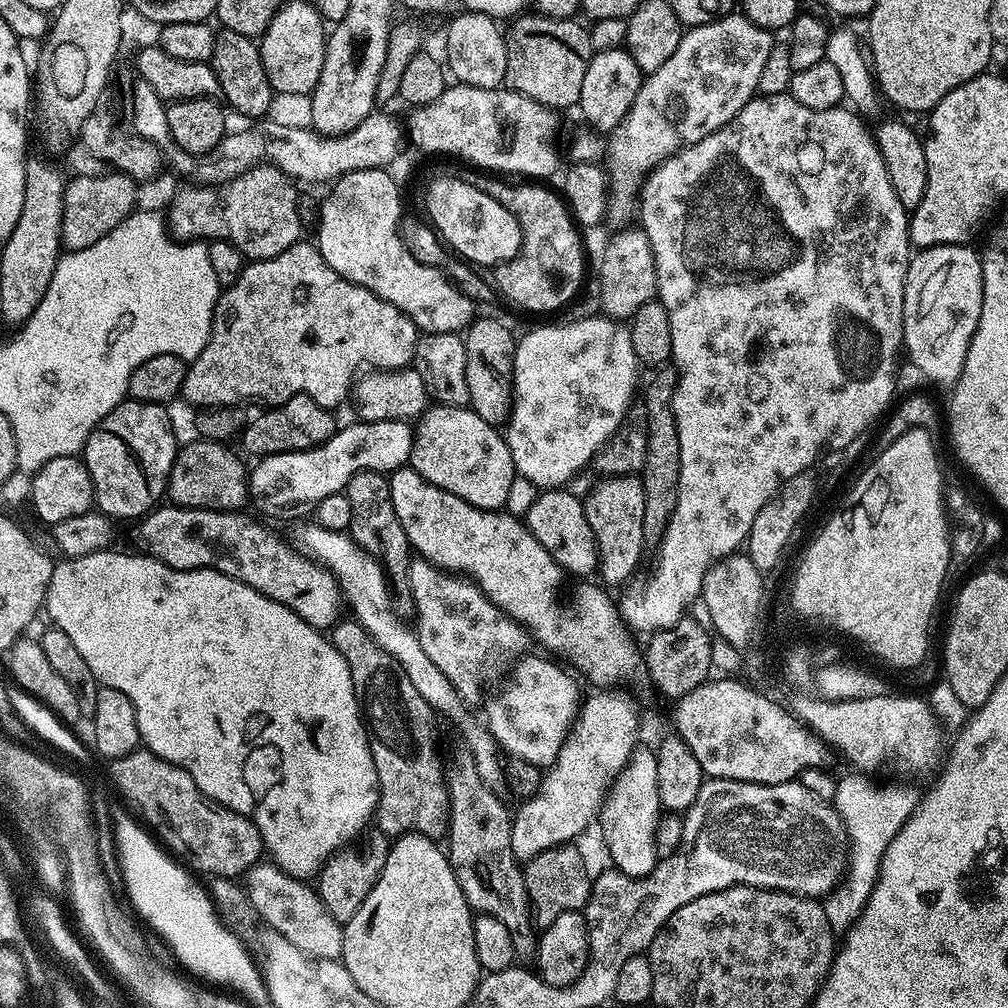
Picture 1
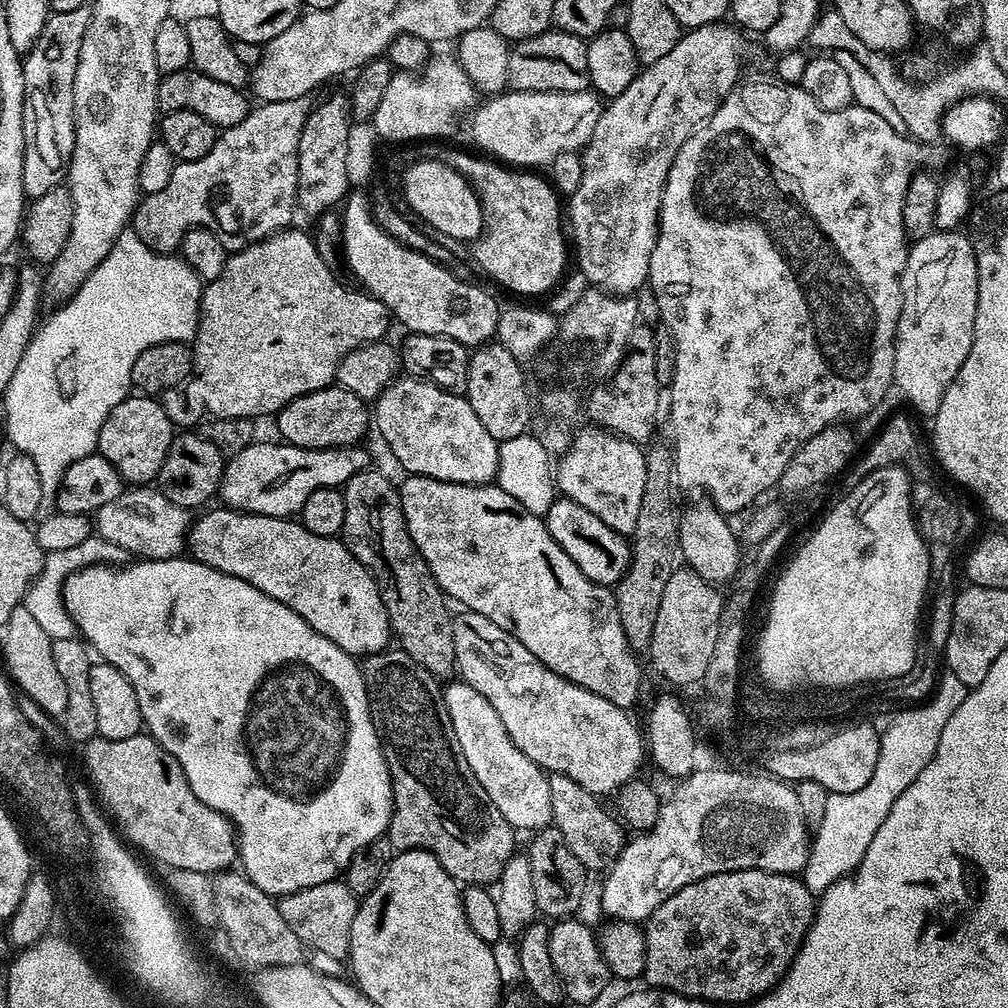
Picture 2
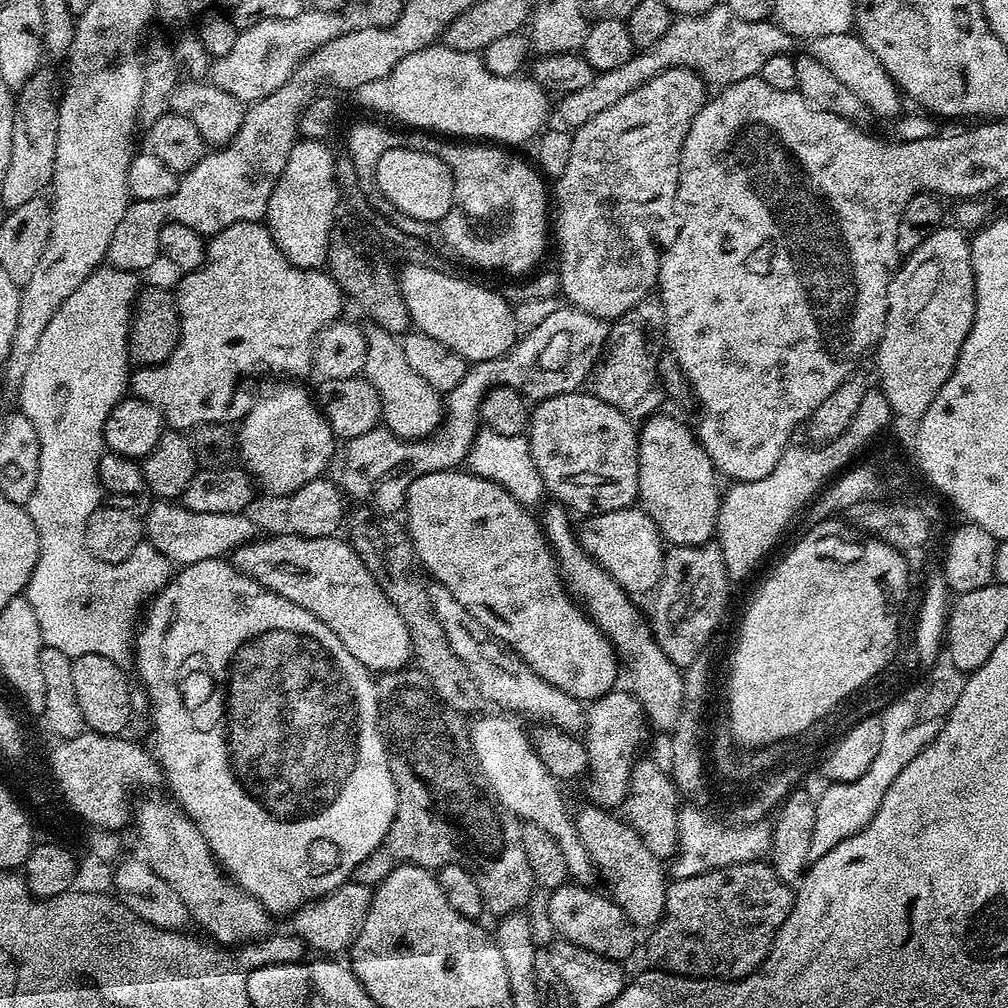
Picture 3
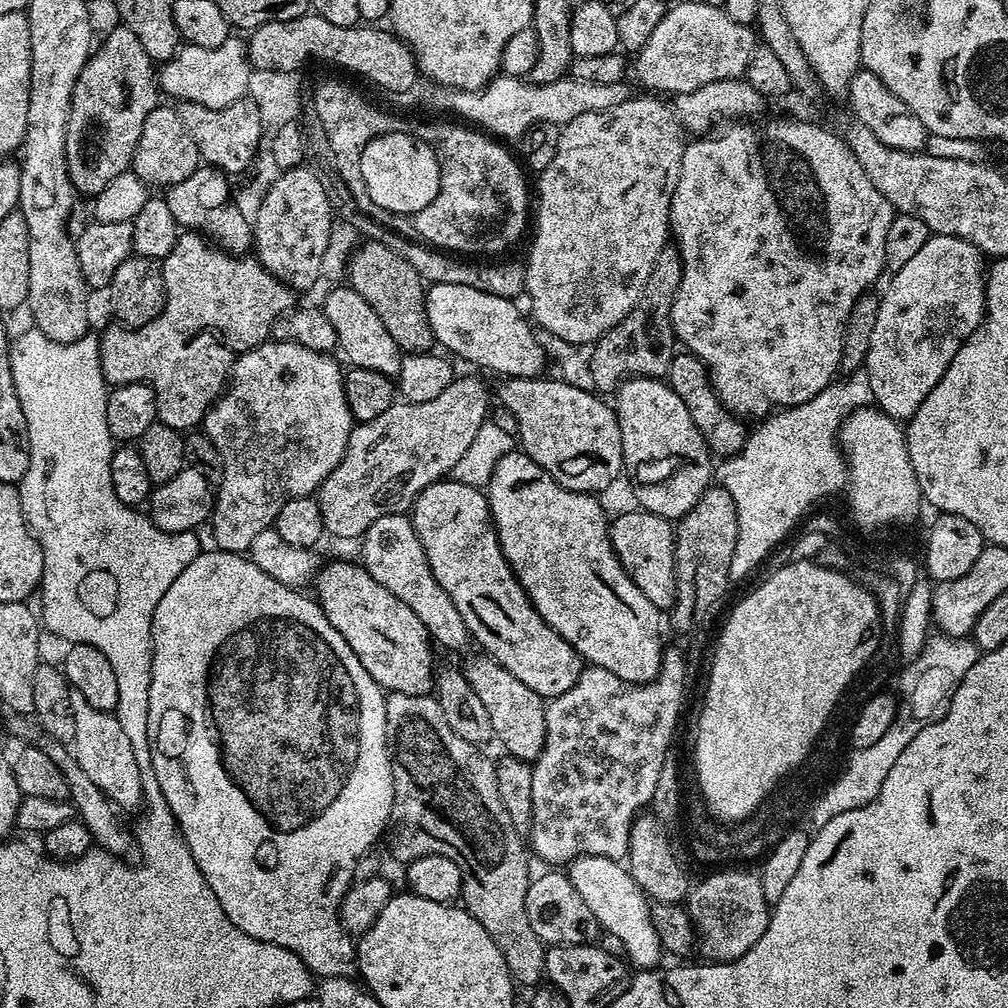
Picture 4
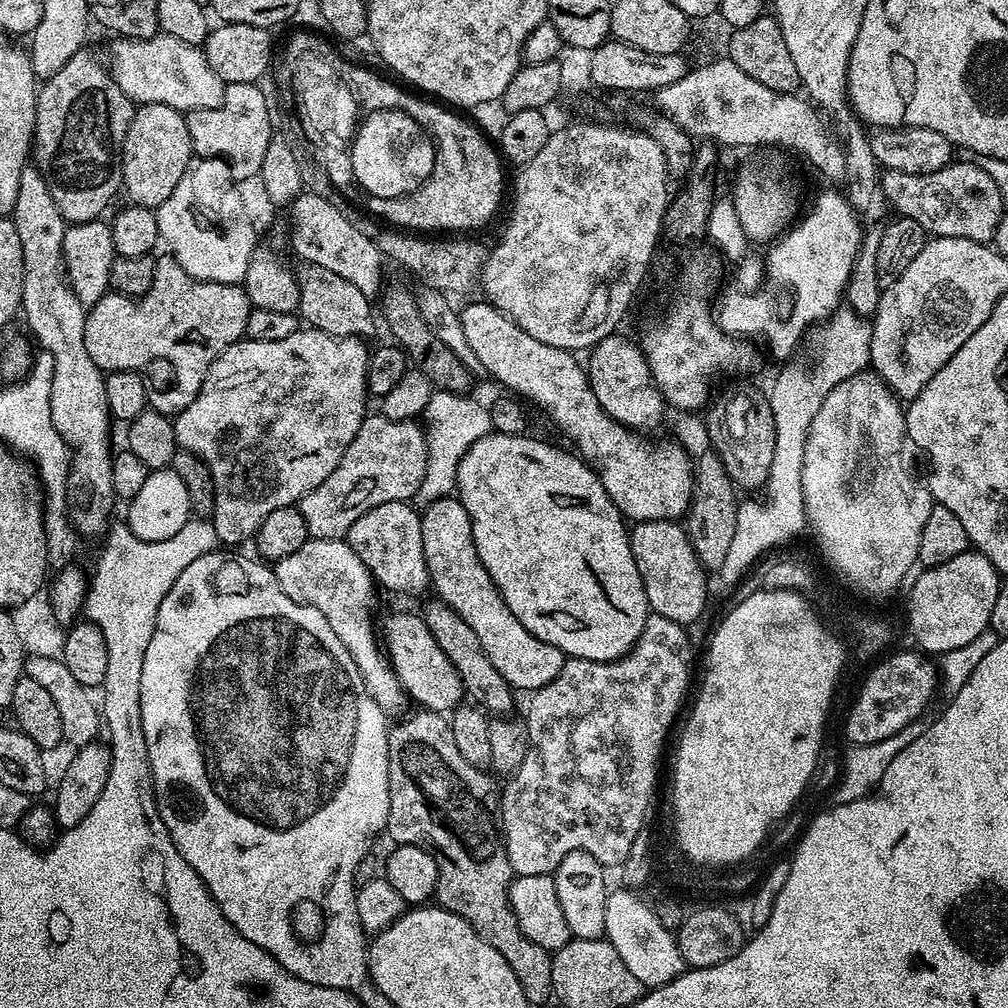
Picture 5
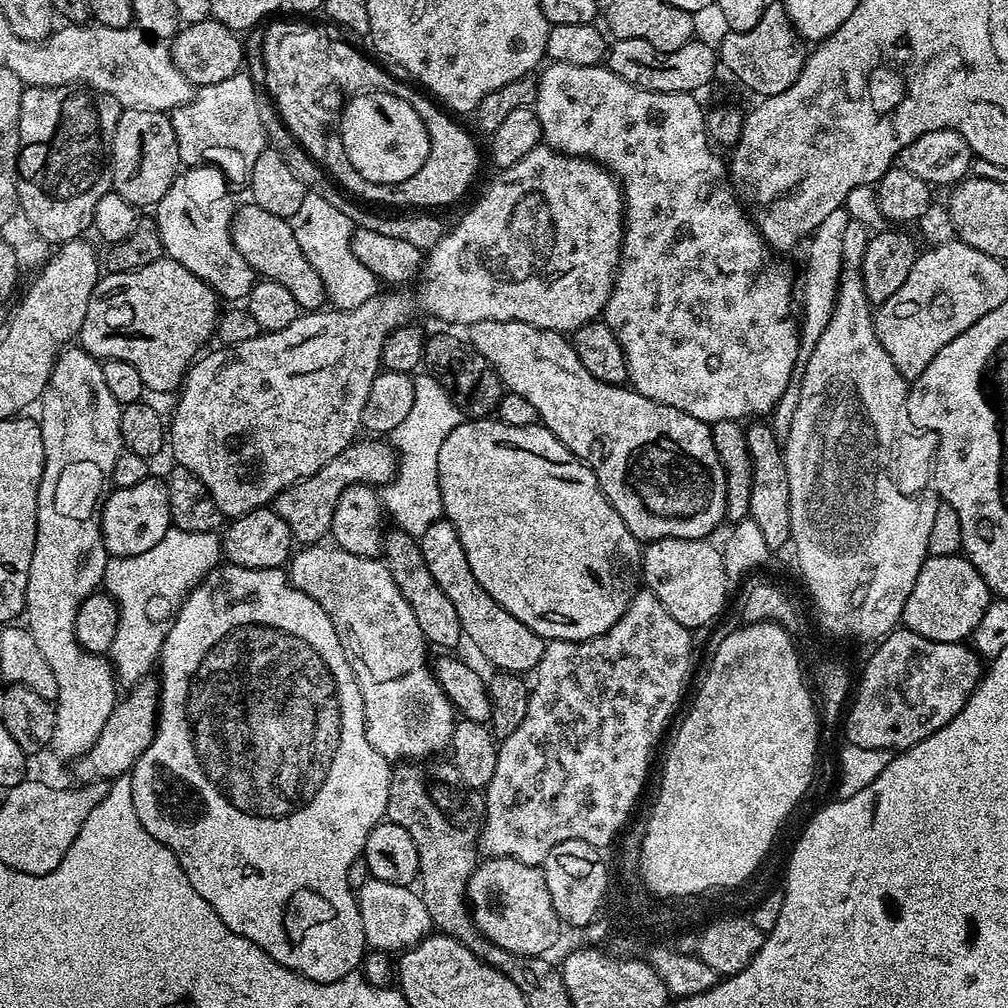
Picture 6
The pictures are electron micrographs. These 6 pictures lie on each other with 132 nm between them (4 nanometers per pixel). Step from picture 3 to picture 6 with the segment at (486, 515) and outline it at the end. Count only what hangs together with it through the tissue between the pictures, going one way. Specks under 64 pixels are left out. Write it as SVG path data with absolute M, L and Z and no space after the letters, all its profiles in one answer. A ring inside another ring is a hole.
M440 519L434 526L426 529L426 534L419 536L422 558L426 558L426 570L438 582L442 594L450 598L454 610L458 614L461 633L469 640L486 659L493 669L501 672L517 674L531 673L537 666L544 653L545 639L534 634L514 614L510 614L482 586L478 586L478 578L474 578L474 570L470 570L470 562L466 562L466 550L462 550L462 542L458 538L458 530L449 520Z

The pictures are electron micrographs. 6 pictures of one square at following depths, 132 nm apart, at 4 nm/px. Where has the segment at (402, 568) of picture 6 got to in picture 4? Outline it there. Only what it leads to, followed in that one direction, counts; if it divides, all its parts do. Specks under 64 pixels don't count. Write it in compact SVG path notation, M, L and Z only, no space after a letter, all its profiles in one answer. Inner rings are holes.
M487 654L472 656L465 664L462 664L464 677L474 689L474 694L490 713L490 726L492 735L504 747L503 751L516 760L534 762L540 756L540 751L546 742L546 707L545 697L539 696L526 682L518 682L510 670L493 660Z

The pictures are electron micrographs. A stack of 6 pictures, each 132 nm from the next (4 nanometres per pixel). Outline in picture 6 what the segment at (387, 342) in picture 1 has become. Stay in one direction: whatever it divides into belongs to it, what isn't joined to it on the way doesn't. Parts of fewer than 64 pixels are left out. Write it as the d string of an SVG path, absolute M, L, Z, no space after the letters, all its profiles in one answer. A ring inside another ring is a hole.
M167 258L158 262L150 262L150 266L142 266L142 270L129 272L108 272L101 275L94 286L94 294L90 294L90 306L86 306L86 318L82 322L82 330L78 337L79 347L91 356L103 362L121 360L130 362L134 370L138 370L145 389L152 392L172 392L184 383L189 368L201 355L204 343L213 339L216 322L222 315L221 301L211 286L205 284L186 266Z

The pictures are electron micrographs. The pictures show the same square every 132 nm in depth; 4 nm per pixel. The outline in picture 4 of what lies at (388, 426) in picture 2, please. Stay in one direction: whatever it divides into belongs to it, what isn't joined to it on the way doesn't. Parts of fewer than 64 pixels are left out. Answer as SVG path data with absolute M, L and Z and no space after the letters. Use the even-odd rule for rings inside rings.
M351 286L343 287L334 289L322 301L326 318L330 318L330 326L334 326L339 351L344 351L343 359L348 359L347 363L351 367L378 370L378 374L395 378L400 369L400 347L396 345L394 338L390 338L386 326L382 326L382 321L378 319L378 314L370 310L366 298L362 298L362 294L358 294Z

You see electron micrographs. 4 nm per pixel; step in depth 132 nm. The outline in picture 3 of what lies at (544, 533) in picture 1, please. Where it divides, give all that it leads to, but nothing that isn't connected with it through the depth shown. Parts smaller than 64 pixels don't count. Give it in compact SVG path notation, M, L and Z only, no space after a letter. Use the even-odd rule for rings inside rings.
M643 507L588 514L581 520L584 521L578 524L575 533L587 556L598 561L629 596L641 598L655 593L662 578L666 544Z

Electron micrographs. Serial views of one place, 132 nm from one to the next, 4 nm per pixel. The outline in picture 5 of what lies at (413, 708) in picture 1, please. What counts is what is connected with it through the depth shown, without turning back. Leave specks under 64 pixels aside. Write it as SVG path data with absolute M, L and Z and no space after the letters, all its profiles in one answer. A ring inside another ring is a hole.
M416 710L413 716L405 715L400 725L393 727L388 733L388 789L390 789L390 810L388 811L387 835L392 835L396 839L397 845L413 844L419 848L424 848L433 856L439 858L442 863L440 865L440 886L438 889L438 900L443 907L448 908L454 914L458 914L463 920L473 924L476 931L480 933L480 937L486 942L490 942L490 946L494 946L498 950L498 954L502 954L502 958L506 958L506 962L510 966L510 970L514 970L514 974L518 978L518 982L522 986L522 990L526 994L529 1005L544 1004L549 999L553 999L552 990L552 957L553 953L549 949L544 948L540 944L535 944L524 931L520 929L520 923L517 922L516 916L512 913L512 904L508 900L508 889L512 887L514 873L512 864L508 861L508 846L504 839L502 831L502 817L500 814L500 800L498 799L498 784L487 776L485 769L478 764L471 764L462 754L462 750L458 750L458 746L454 740L452 726L447 715L430 712L427 710Z

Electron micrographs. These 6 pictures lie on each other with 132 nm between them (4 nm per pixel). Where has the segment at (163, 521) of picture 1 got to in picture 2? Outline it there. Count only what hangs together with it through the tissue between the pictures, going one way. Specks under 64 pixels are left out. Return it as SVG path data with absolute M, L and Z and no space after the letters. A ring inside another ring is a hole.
M223 506L215 507L204 510L209 512L201 511L201 516L191 521L186 537L186 548L191 559L200 564L209 564L222 574L242 578L242 582L250 582L250 586L262 590L262 594L294 610L294 614L301 616L314 631L322 634L322 638L334 642L354 658L372 656L389 647L388 640L393 639L392 623L388 621L386 606L378 594L378 586L364 569L362 562L354 558L343 539L310 534L310 530L306 530L292 518L263 516L253 512L237 512Z

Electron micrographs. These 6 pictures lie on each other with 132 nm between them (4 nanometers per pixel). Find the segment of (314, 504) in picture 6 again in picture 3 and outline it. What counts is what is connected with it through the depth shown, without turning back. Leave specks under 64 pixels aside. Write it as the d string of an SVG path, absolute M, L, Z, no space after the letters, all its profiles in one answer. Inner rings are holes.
M563 307L554 309L545 320L538 321L525 336L523 333L506 354L490 358L486 362L472 364L462 382L458 382L458 386L454 386L454 390L446 394L442 404L440 427L432 435L425 436L422 440L404 440L400 436L395 436L389 428L381 426L370 430L370 434L358 434L358 438L347 441L344 469L341 470L340 476L338 475L338 483L345 497L352 499L353 496L356 502L363 502L381 514L396 514L403 509L408 487L414 478L422 478L422 474L459 469L467 461L468 451L472 449L480 424L482 398L491 388L513 388L515 392L523 394L532 402L539 402L554 394L577 391L587 381L590 370L604 348L609 325L603 320L594 318L594 314L586 314L581 308Z

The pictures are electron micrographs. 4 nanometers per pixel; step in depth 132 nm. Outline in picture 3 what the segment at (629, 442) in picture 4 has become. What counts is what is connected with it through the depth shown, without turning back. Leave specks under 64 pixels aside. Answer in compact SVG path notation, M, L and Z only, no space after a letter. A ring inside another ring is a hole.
M653 414L638 428L638 500L648 517L654 521L661 537L669 545L706 544L713 539L716 519L720 513L721 485L716 485L718 473L706 450L696 439L695 431L680 420L665 414Z

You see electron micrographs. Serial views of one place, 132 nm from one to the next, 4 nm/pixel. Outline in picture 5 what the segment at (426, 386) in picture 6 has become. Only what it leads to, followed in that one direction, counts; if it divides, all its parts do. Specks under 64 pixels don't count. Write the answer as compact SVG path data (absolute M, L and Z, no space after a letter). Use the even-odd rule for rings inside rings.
M433 391L428 408L424 411L423 419L426 423L428 437L428 465L424 482L420 487L419 499L431 502L443 496L453 495L456 487L456 471L460 459L468 453L483 436L493 431L492 413L476 400L471 400L471 395L459 392Z

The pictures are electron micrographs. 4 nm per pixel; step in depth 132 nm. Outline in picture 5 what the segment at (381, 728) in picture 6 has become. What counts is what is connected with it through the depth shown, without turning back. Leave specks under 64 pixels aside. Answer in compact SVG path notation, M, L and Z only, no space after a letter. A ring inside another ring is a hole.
M309 538L294 554L286 554L286 558L275 561L276 581L287 596L296 602L313 604L322 610L324 617L330 622L334 634L342 638L346 650L350 650L350 658L358 666L364 679L366 690L372 700L385 712L403 713L404 703L410 697L400 684L392 663L387 658L385 649L378 639L378 624L372 621L372 607L376 604L378 585L372 578L372 572L358 554L343 540L313 540Z

